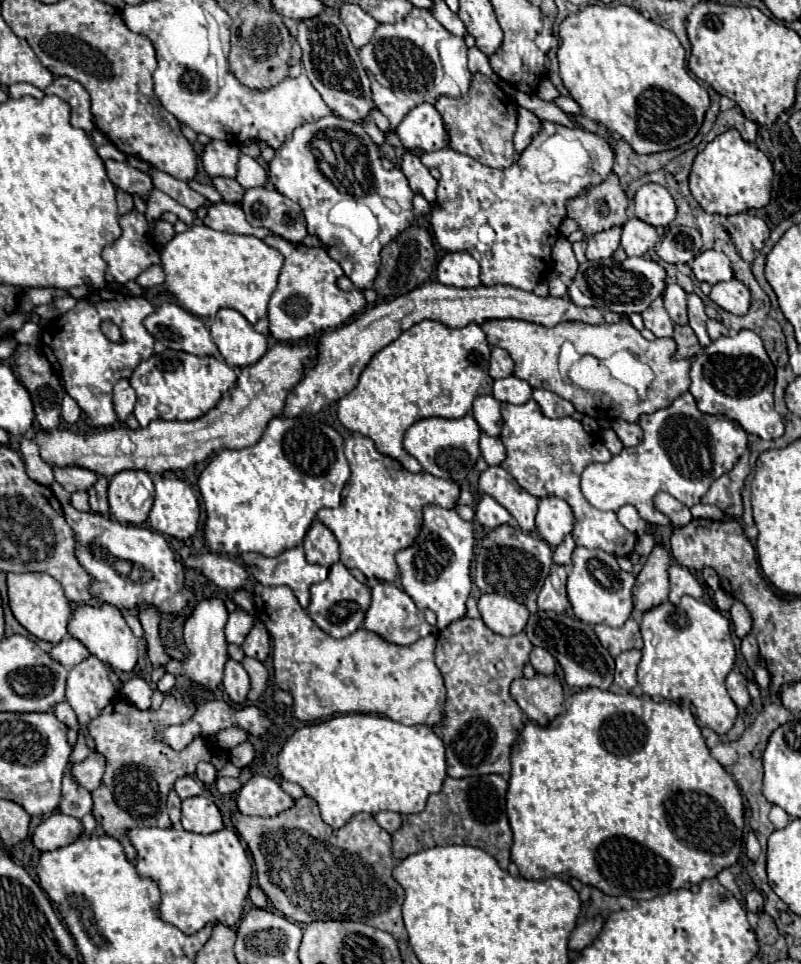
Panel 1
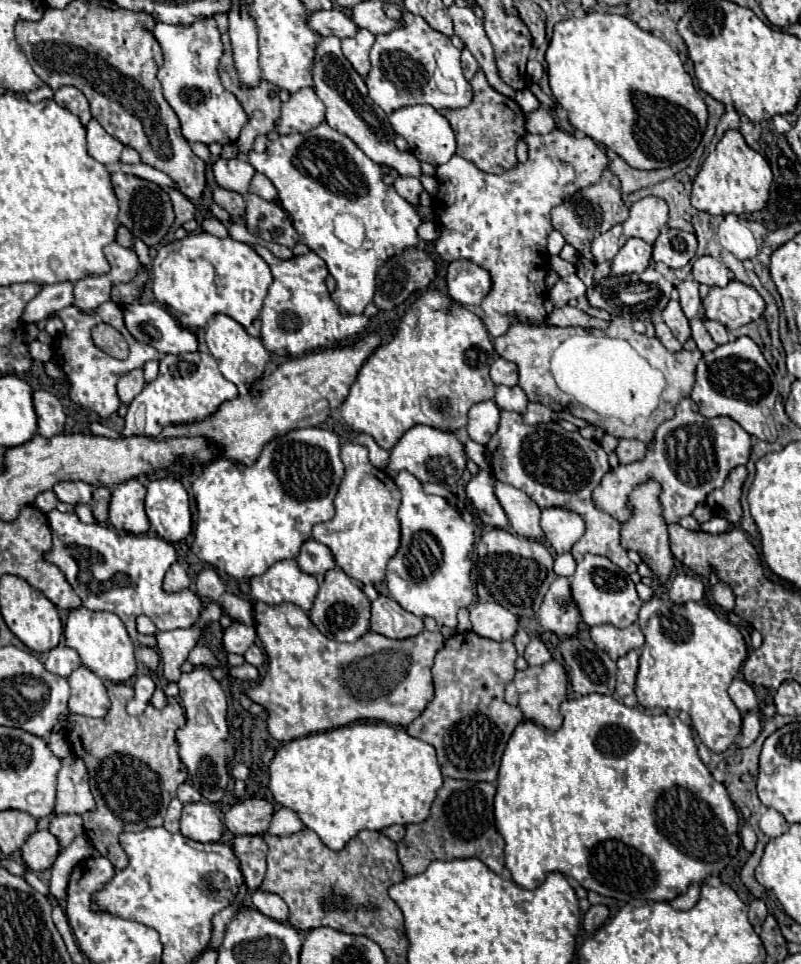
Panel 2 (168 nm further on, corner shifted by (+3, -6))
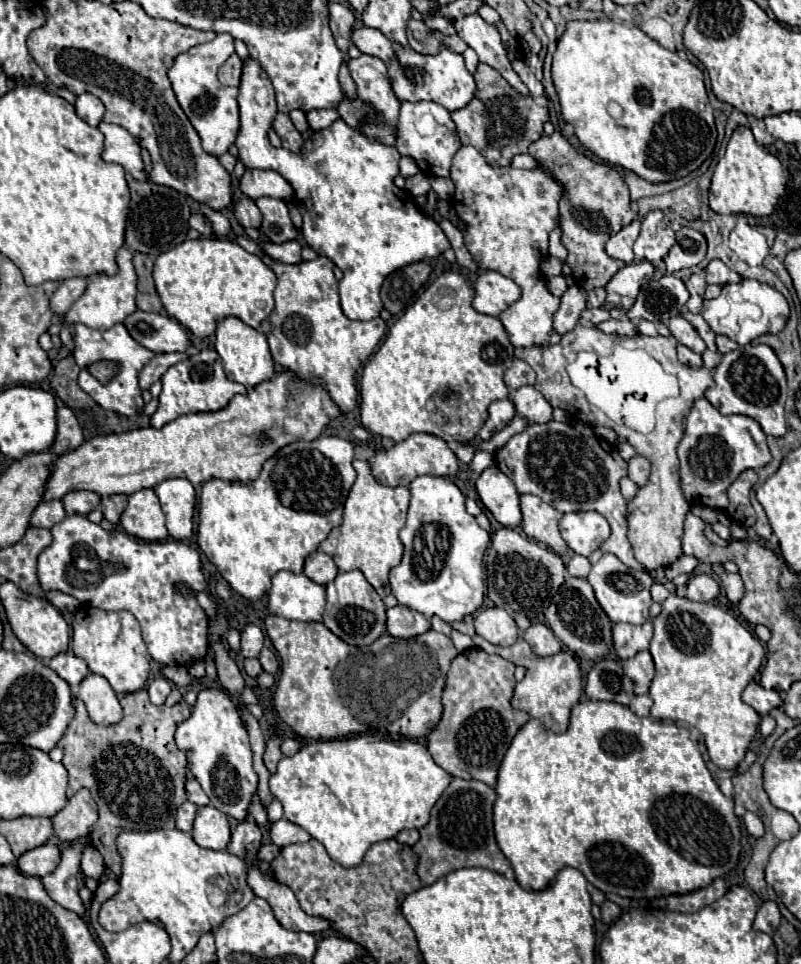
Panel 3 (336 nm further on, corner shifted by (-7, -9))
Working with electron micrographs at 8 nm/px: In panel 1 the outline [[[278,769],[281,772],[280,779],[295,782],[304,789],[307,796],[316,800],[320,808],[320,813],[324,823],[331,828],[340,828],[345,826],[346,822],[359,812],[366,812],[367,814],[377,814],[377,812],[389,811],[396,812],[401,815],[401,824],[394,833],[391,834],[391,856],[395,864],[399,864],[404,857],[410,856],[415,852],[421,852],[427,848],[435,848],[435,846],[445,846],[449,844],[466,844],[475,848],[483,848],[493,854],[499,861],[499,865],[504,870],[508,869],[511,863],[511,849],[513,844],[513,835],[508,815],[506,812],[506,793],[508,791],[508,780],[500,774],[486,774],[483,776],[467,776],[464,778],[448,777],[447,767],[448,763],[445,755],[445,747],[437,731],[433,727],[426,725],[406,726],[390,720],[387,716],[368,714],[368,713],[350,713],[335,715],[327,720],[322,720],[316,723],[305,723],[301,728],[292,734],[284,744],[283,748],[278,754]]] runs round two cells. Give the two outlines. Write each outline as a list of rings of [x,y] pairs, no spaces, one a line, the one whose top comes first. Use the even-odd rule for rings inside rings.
[[[368,713],[340,714],[316,723],[305,723],[301,728],[298,727],[292,734],[292,737],[283,744],[283,748],[277,758],[277,767],[281,772],[279,778],[299,784],[307,796],[314,798],[320,808],[324,823],[328,824],[331,828],[345,826],[346,822],[359,812],[366,812],[372,815],[382,811],[396,812],[400,815],[423,812],[429,796],[440,792],[444,785],[444,780],[448,777],[445,747],[442,738],[440,738],[437,731],[433,730],[433,727],[426,725],[406,726],[400,724],[400,722],[395,722],[395,720],[390,720],[387,716]]]
[[[495,773],[483,776],[467,776],[459,779],[447,777],[444,780],[442,790],[429,796],[423,812],[401,814],[401,824],[391,834],[391,856],[393,862],[399,864],[401,860],[404,860],[404,857],[427,848],[435,848],[435,846],[466,844],[467,846],[483,848],[489,851],[497,858],[501,868],[507,870],[511,863],[513,844],[512,829],[506,812],[508,786],[508,780]]]

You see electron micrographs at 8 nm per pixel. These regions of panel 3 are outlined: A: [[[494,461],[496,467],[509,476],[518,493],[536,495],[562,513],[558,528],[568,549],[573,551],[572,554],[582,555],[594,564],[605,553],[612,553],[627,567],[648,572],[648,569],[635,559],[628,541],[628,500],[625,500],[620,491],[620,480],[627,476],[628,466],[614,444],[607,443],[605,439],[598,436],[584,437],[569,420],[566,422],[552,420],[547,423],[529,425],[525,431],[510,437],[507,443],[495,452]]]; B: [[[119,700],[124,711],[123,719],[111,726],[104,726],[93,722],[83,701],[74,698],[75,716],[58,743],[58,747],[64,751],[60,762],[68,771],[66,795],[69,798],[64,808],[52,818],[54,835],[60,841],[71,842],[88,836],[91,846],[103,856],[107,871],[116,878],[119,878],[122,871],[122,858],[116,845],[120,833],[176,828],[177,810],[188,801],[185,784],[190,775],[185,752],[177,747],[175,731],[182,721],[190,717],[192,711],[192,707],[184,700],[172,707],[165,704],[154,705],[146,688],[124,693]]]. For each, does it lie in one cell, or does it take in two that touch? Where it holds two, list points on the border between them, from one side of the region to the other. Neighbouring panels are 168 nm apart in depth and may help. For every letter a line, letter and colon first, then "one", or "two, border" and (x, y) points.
A: two, border (562, 514), (572, 511), (594, 510), (608, 524), (608, 537), (588, 558)
B: two, border (69, 797), (84, 787), (97, 806), (98, 817), (91, 825), (88, 835)

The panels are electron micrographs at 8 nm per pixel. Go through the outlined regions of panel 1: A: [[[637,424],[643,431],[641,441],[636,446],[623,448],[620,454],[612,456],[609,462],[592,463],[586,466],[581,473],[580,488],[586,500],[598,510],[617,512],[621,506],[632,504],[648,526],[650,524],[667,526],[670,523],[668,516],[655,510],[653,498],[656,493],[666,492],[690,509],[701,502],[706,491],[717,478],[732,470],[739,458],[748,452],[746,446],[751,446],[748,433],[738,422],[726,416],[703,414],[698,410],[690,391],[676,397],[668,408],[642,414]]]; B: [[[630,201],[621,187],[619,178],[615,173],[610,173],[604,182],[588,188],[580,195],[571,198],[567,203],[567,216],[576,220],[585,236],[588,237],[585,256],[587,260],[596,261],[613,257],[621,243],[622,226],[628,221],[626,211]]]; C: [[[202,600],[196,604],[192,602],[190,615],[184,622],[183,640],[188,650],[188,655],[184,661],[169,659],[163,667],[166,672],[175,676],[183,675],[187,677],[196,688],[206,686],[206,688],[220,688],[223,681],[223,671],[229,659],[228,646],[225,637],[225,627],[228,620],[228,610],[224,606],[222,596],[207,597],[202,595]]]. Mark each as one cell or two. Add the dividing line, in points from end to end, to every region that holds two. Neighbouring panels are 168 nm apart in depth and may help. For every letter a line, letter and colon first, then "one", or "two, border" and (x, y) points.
A: one
B: two, border (620, 227), (614, 225), (588, 237)
C: one

